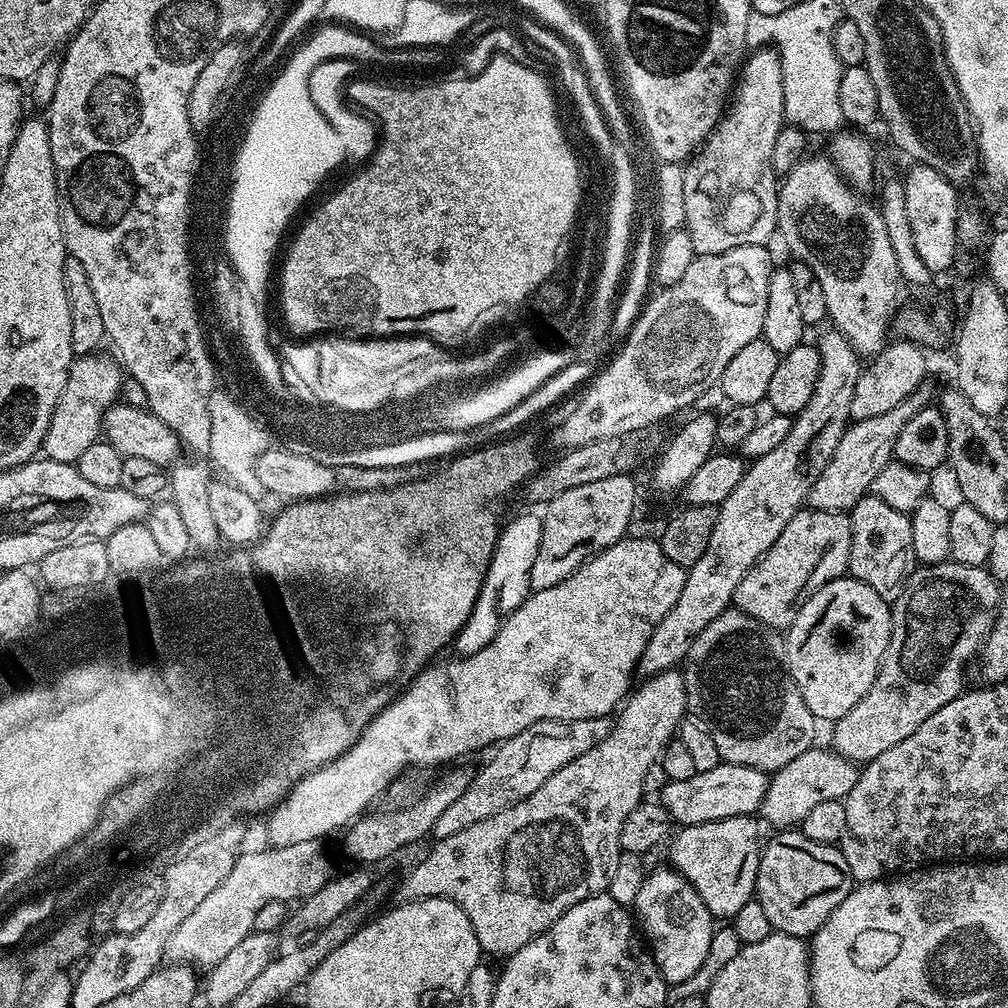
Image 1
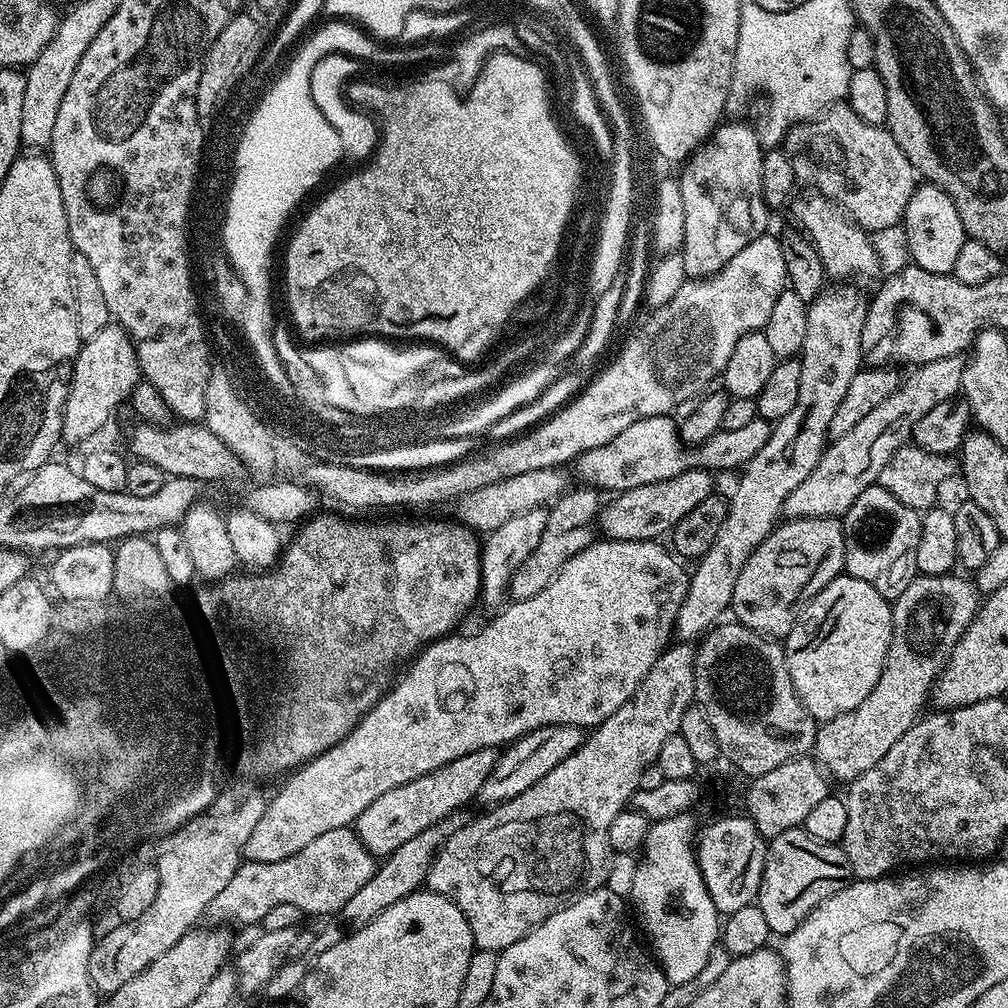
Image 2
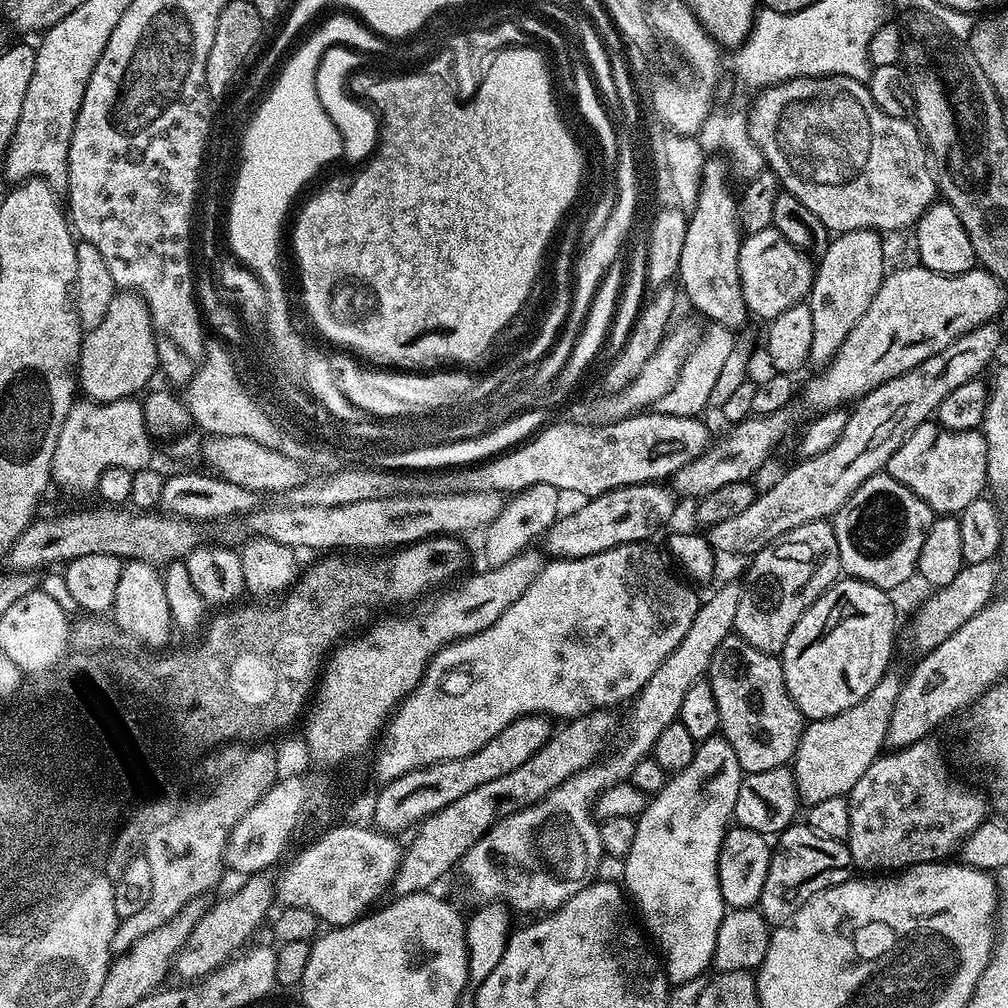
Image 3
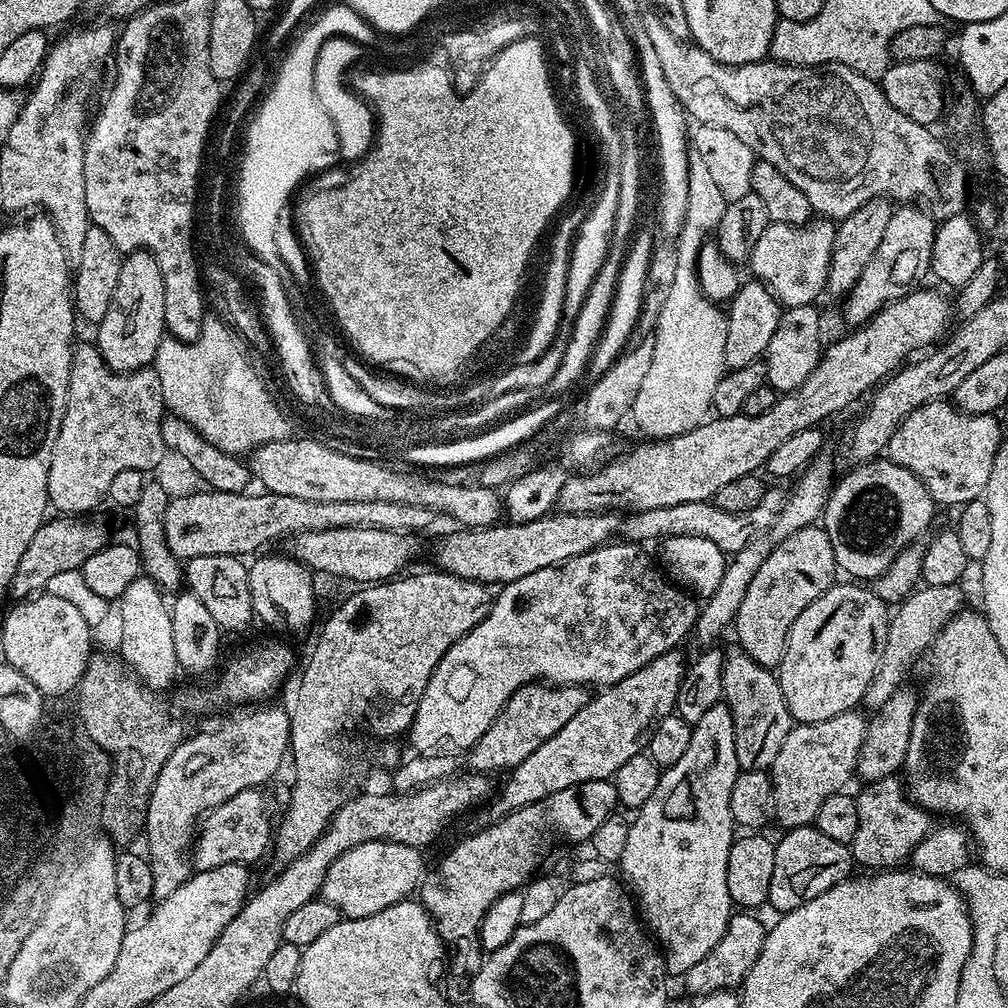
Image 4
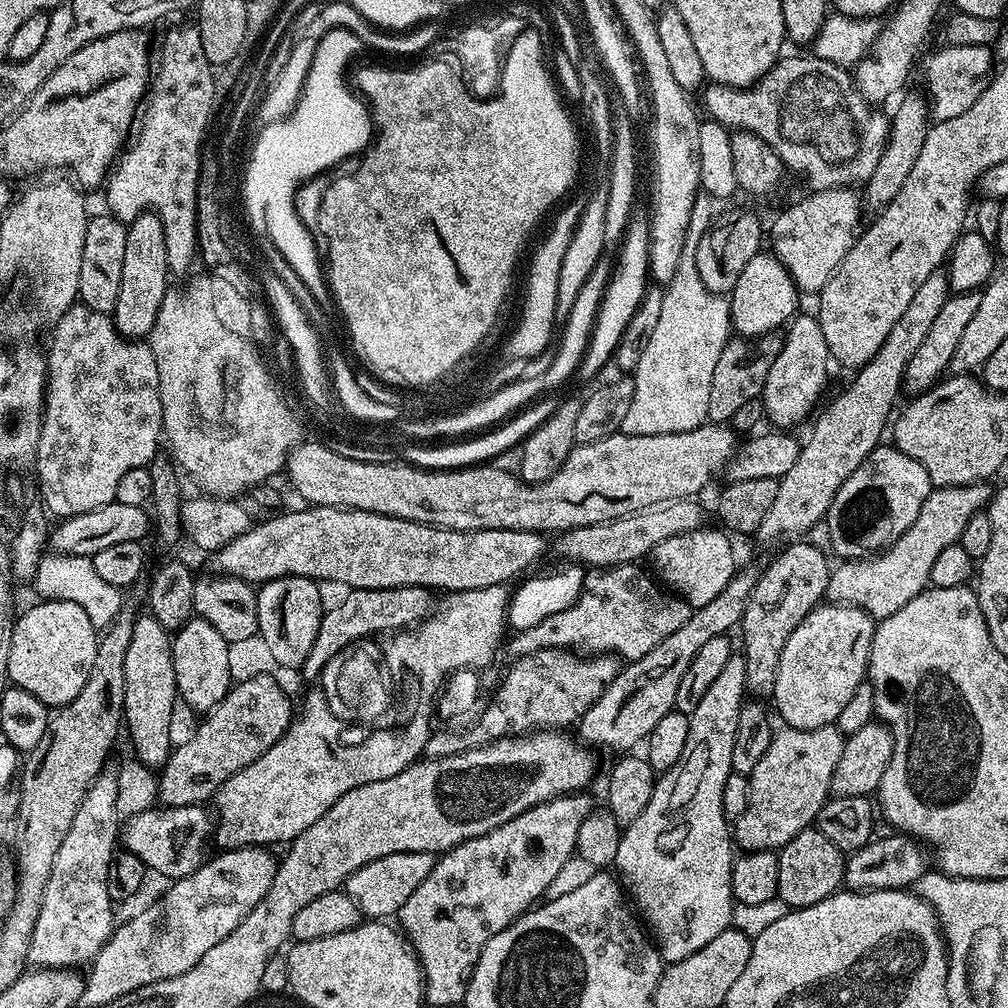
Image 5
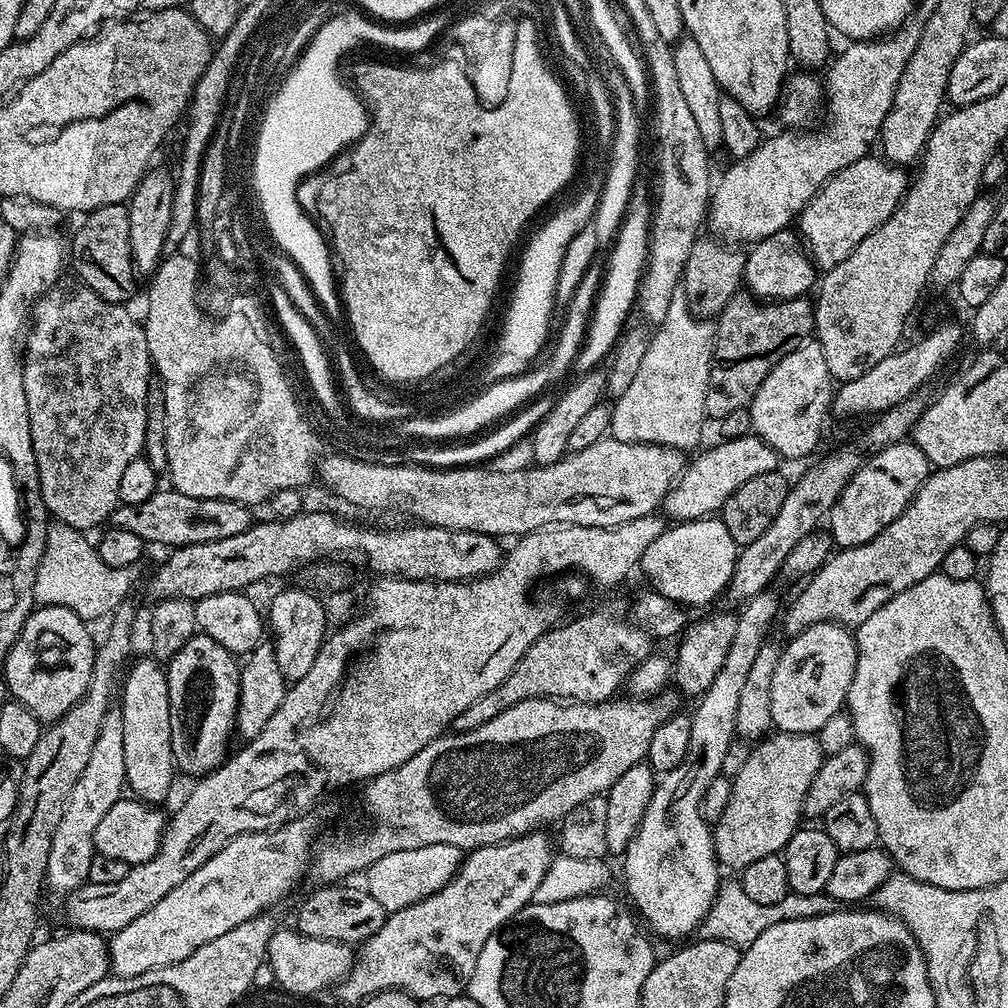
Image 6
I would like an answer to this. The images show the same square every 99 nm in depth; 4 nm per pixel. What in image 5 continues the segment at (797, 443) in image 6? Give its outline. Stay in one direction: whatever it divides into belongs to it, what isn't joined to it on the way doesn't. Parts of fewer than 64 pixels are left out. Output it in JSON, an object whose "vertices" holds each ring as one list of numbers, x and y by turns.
{"vertices":[[797,315,787,325,787,332,788,336,783,337,784,345,778,358,774,358,770,374,766,374,762,393,765,417,769,421,773,420,776,423,773,425,780,430,795,429,795,424,802,423,804,419,807,421,813,415,812,407,821,403,820,395,824,392,830,365,826,338,822,338,822,326,815,315]]}

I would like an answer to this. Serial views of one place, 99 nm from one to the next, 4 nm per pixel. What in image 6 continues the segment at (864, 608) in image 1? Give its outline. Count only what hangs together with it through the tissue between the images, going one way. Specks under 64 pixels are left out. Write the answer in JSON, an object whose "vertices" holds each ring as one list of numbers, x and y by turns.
{"vertices":[[825,622,823,624,812,624,804,632,799,632,796,636,791,637,783,645,780,657,778,658,778,666,774,669,774,683,770,685,770,718,773,725,782,732,802,732,805,734,816,734,822,726,826,726,826,722,830,722,830,718,834,718,836,712,841,711,845,707,848,691,850,690,850,682,854,678,854,670,856,669,856,637,843,624,833,624]]}

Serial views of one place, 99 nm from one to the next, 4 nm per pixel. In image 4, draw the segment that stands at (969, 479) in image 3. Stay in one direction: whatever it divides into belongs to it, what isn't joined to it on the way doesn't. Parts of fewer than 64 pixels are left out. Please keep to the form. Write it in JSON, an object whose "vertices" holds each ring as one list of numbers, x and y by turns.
{"vertices":[[947,399,924,404,894,430,886,449,887,459,913,472,928,487,937,505,969,504,983,497,994,454,998,454,1002,433,996,419,992,414,970,416]]}

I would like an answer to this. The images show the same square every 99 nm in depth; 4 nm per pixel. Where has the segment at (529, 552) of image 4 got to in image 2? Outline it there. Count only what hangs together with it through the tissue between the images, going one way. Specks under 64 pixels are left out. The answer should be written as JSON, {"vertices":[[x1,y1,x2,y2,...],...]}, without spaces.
{"vertices":[[695,467,686,469,677,477,621,491,611,497,613,500,609,504,607,501,601,507,599,531,610,540,656,540,667,537,675,524,682,522,682,518,686,518,686,514,698,506,698,502,713,495,712,478,713,473,707,468]]}

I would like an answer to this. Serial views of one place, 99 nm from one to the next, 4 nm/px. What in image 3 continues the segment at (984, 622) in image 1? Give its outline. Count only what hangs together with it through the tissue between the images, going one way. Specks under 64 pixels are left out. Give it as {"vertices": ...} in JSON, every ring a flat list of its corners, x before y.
{"vertices":[[890,670,878,682,878,686,874,686,874,690,870,690,870,694,858,702,858,706,850,706,850,710,842,710,842,714,834,714,830,718,805,723,798,750,790,761,796,789,805,805,823,802,825,798,847,796,854,782,858,782,858,778,870,770,876,757,885,751,890,716,894,714,901,683,901,677,896,677,895,671]]}

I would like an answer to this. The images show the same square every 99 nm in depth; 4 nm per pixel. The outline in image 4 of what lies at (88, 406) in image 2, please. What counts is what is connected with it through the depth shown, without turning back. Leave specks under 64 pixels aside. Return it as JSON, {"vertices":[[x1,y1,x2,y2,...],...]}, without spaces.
{"vertices":[[141,250,121,259,114,294,102,322,95,325,94,343,111,372,137,372,156,359,158,346,166,338,166,290,156,259]]}

